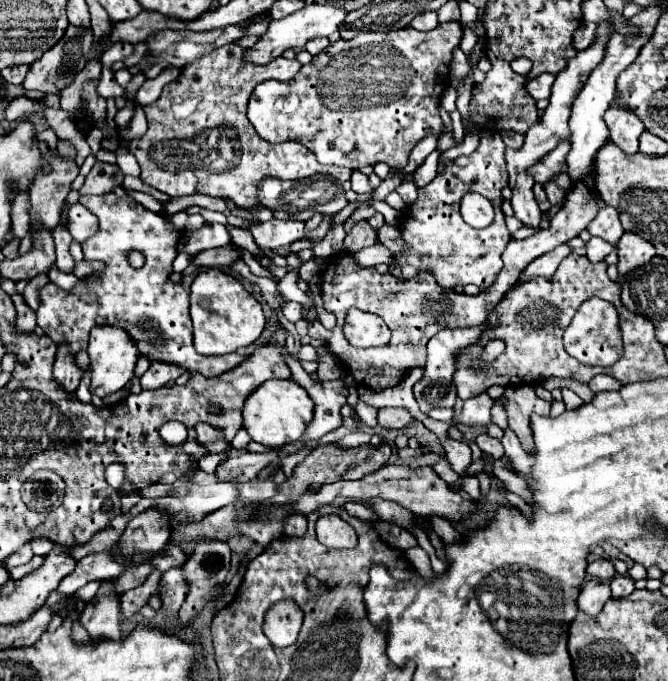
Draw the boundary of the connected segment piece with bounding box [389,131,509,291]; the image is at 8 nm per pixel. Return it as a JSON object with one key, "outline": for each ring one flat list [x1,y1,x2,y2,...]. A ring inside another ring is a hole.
{"outline":[[481,133,481,145,467,157,457,157,451,165,443,169,427,187,419,189,419,197,407,207,399,223,399,239,403,239,405,249,393,255,389,273,403,279,413,279,419,271,431,269,441,289,453,289,457,285,477,285,481,291,495,283,499,269,503,269,501,253,509,243,509,231,505,215,501,211,501,191,507,187,507,165,503,161,505,143,499,133],[467,191,481,193,487,197,495,209,495,221,485,229,469,227,461,213,459,201]]}

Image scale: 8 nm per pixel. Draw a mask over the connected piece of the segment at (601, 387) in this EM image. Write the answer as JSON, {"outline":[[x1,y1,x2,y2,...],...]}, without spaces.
{"outline":[[595,375,589,381,589,387,593,393,601,393,601,391,613,391,613,389,621,389,621,383,617,379,613,379,611,375]]}

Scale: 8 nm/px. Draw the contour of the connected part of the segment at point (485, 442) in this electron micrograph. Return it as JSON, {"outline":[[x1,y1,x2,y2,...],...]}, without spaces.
{"outline":[[483,433,483,435,477,437,477,445,479,445,479,449,481,449,483,453,487,453,487,455,491,455,491,457,495,457,495,459,503,457,501,439,493,439,493,437,489,437,487,433]]}

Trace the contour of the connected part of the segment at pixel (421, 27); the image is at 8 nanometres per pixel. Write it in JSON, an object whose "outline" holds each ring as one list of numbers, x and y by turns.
{"outline":[[431,11,431,13,419,13,419,17,415,17,411,21,411,27,417,29,417,31,431,31,437,25,439,25,439,21,437,21,437,13,435,11]]}

